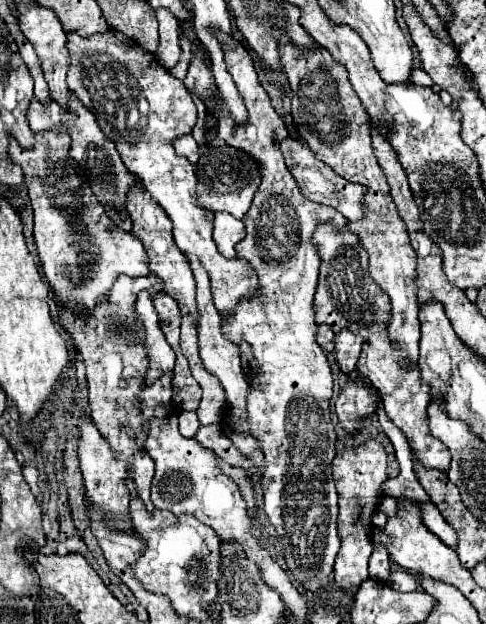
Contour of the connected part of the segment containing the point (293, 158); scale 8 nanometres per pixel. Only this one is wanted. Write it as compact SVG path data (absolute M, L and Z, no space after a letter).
M286 137L282 143L280 143L280 149L284 153L284 159L286 159L286 167L288 171L294 175L296 183L298 183L298 189L302 191L302 195L310 201L316 201L320 205L330 205L334 207L336 211L340 211L348 221L358 221L364 217L364 197L366 197L366 187L360 185L360 183L350 183L346 181L344 177L338 177L328 165L324 165L320 159L316 159L316 155L308 149L308 145L304 145L304 141L300 139L292 139L292 137Z

